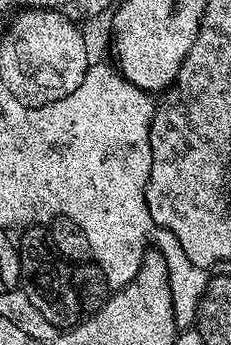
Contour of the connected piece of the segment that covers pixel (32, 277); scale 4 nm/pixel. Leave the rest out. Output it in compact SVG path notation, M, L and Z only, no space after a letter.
M42 226L28 227L17 239L19 248L19 287L38 310L58 329L70 329L80 322L81 308L73 289L71 267L51 243L48 232Z

